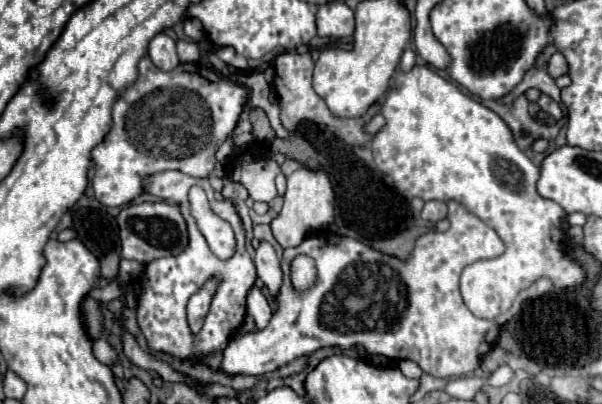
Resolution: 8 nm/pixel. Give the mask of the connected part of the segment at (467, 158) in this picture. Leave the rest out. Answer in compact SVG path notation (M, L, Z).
M416 65L416 67L414 67L412 71L408 71L408 73L398 73L398 77L396 77L396 81L394 81L394 87L388 91L388 97L386 97L384 103L382 103L382 115L384 115L384 119L386 119L386 125L384 125L384 129L382 129L382 131L374 137L374 141L372 141L372 155L374 155L376 167L392 179L394 189L396 189L400 195L404 195L406 199L420 197L422 201L432 201L432 199L436 199L436 201L444 201L444 203L446 203L446 201L460 201L468 211L472 211L472 213L478 215L486 225L490 225L490 227L498 233L498 237L504 241L504 245L506 245L506 251L504 251L500 257L488 259L488 261L484 261L484 263L472 263L472 265L468 265L468 267L464 269L464 273L462 273L462 277L460 277L460 289L462 289L464 303L466 303L466 285L484 285L486 291L484 291L482 295L514 295L514 293L520 293L522 289L530 287L538 277L548 277L556 289L572 289L572 291L574 291L574 289L580 289L580 287L586 283L586 271L584 271L584 267L582 267L578 261L574 261L574 259L564 251L564 241L566 241L566 215L568 215L568 213L566 213L564 207L560 207L558 203L554 203L554 201L544 199L544 197L538 195L538 191L536 191L536 181L538 181L538 177L540 177L540 169L516 147L508 125L506 125L494 111L490 111L490 109L484 107L482 103L478 103L478 101L474 101L474 99L462 95L460 89L458 89L454 83L442 79L442 77L440 77L438 73L434 73L432 69L428 69L428 67L418 67L418 65Z

